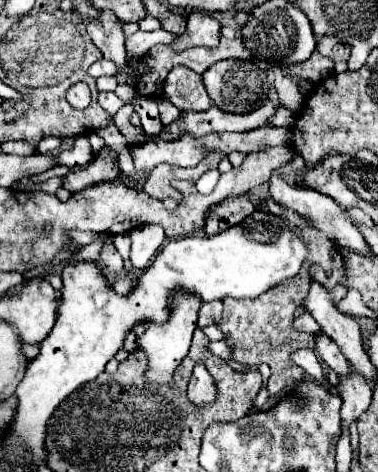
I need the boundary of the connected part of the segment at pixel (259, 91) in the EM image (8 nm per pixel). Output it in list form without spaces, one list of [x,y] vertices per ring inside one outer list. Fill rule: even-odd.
[[[235,58],[221,60],[203,74],[203,84],[205,84],[213,104],[217,108],[221,108],[223,112],[231,112],[231,114],[247,114],[247,112],[263,106],[263,102],[267,100],[267,94],[269,94],[265,70],[259,68],[253,60],[235,60]]]

